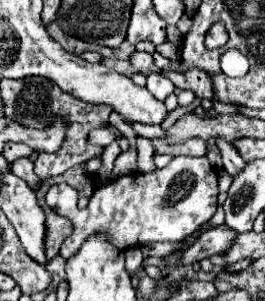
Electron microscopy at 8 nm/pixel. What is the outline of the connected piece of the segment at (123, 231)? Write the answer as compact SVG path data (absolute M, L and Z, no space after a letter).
M177 156L171 160L171 166L153 174L131 174L111 180L94 190L85 210L79 210L70 187L61 183L47 192L47 206L67 216L73 224L73 234L61 246L63 258L73 256L83 240L95 232L107 232L121 250L147 242L181 242L215 214L219 194L217 170L209 164L207 156Z

